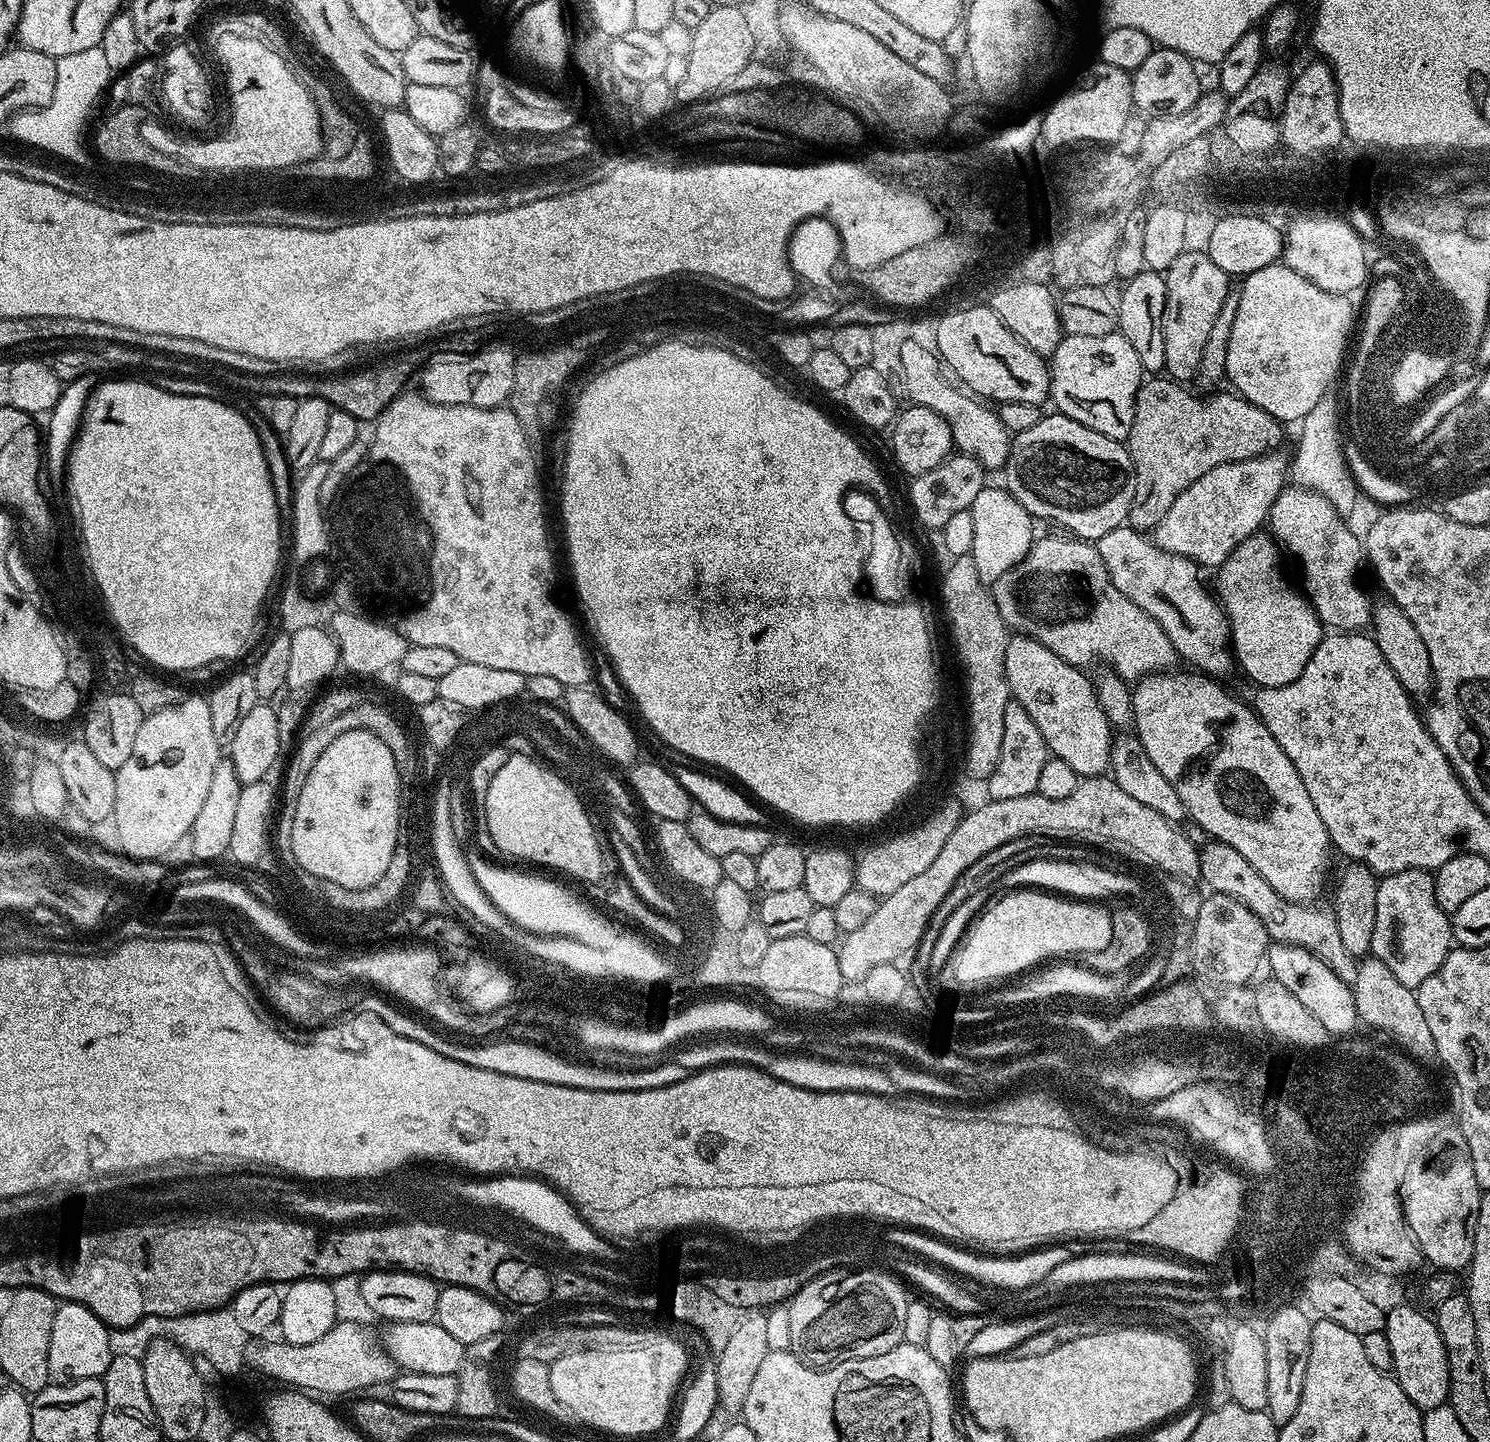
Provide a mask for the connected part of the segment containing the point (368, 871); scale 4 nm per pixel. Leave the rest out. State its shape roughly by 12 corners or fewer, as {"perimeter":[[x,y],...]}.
{"perimeter":[[334,738],[298,797],[295,867],[377,880],[399,836],[394,754]]}

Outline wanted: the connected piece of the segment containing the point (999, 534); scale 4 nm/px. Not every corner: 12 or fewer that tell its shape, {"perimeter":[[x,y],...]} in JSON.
{"perimeter":[[1003,486],[974,498],[978,578],[992,586],[1026,558],[1034,517]]}

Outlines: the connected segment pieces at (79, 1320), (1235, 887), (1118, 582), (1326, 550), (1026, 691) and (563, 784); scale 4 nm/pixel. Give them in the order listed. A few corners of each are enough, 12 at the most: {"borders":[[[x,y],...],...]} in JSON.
{"borders":[[[61,1303],[50,1338],[57,1384],[102,1378],[113,1357],[108,1325]],[[1220,840],[1199,849],[1199,879],[1261,920],[1269,941],[1358,978],[1331,907],[1282,898]],[[1131,526],[1094,543],[1177,657],[1234,668],[1228,615],[1193,560]],[[1288,486],[1271,535],[1304,567],[1325,629],[1372,623],[1362,542],[1332,503]],[[1032,636],[1006,646],[1011,699],[1077,777],[1114,729],[1091,679]],[[509,755],[482,820],[499,848],[596,880],[601,837],[567,779]]]}

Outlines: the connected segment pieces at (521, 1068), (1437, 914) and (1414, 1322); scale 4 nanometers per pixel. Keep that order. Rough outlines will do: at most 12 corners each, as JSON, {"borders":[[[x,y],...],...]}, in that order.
{"borders":[[[386,1008],[368,1010],[396,1034],[478,1069],[574,1089],[629,1092],[685,1081],[670,1063],[613,1073],[566,1060],[528,1040],[446,1046]],[[1431,871],[1378,886],[1371,955],[1413,990],[1442,966],[1452,922]],[[1388,1310],[1390,1372],[1421,1410],[1447,1404],[1450,1362],[1435,1319]]]}

